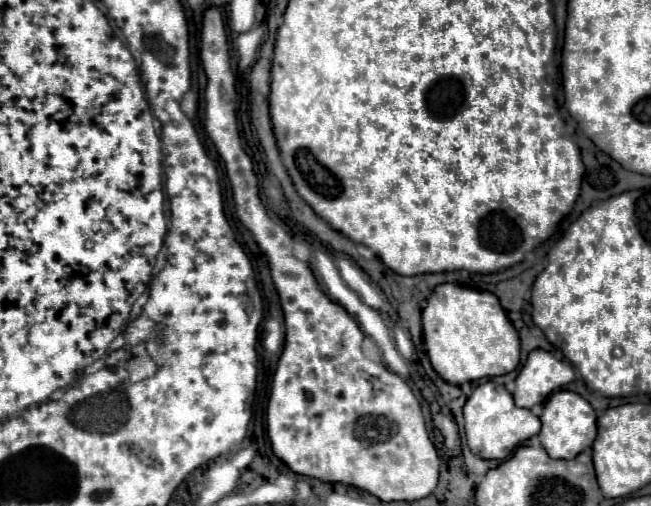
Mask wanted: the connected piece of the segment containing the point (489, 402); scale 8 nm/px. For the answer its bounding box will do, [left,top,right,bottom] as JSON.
[463,381,541,461]

